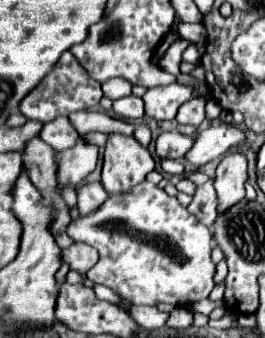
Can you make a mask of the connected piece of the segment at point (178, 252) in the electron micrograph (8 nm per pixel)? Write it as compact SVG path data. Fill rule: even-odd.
M141 181L141 185L135 185L129 193L109 195L101 209L73 219L67 227L67 235L75 243L87 243L99 251L99 261L87 271L87 279L115 289L121 297L133 301L135 305L157 305L159 301L169 305L193 305L195 301L207 299L215 287L211 231L201 225L197 217L193 217L175 197L157 189L149 181Z

